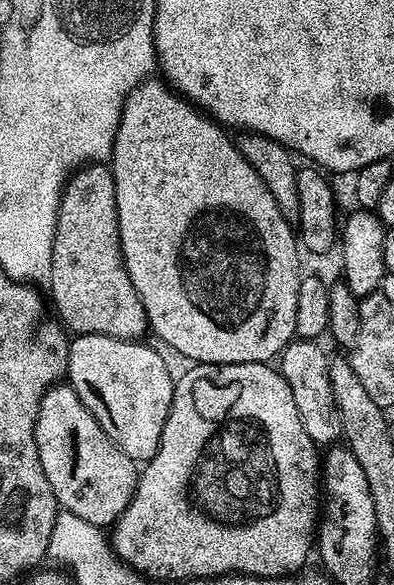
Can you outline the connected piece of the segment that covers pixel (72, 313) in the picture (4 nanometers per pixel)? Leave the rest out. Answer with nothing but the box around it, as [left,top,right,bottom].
[51,162,149,341]

